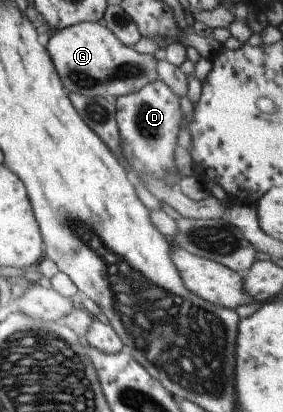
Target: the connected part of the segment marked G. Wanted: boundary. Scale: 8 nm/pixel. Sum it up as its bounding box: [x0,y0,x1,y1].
[45,21,159,100]

